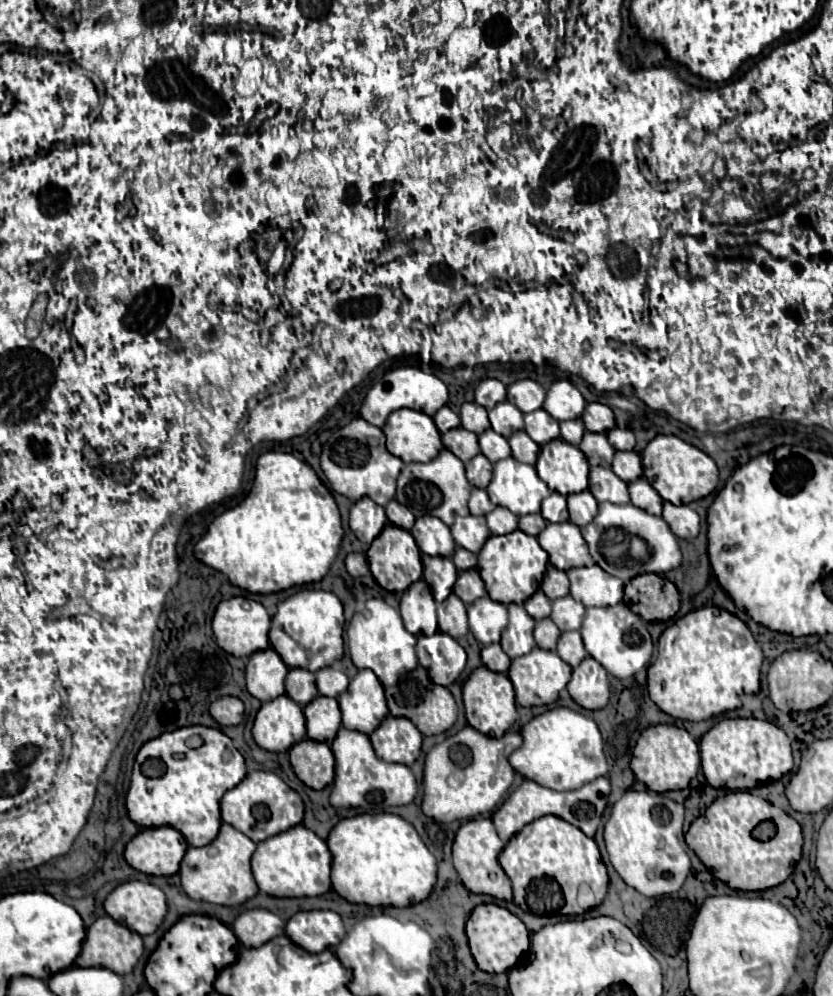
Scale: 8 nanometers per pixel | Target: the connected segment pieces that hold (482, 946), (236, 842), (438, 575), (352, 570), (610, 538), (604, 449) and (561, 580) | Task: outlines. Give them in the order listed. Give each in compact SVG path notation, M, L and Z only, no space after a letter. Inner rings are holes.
M477 905L467 921L467 937L471 953L481 971L505 973L515 967L523 953L529 951L529 931L519 917L497 905Z
M223 823L215 841L203 847L187 849L187 855L183 857L183 863L179 869L183 891L195 901L209 901L209 903L225 905L225 907L235 907L255 897L259 889L257 889L257 883L251 873L251 865L249 865L255 847L257 845L247 835Z
M423 555L421 561L423 561L423 579L429 583L435 601L441 603L453 591L457 579L457 567L451 563L449 557L439 559Z
M349 553L345 559L345 565L347 565L347 571L351 577L361 577L361 575L369 573L369 563L363 553Z
M599 503L599 515L595 519L597 519L597 525L593 521L593 529L591 529L591 523L581 529L589 545L591 557L603 571L619 577L623 583L643 573L663 575L681 565L681 549L679 549L677 537L671 533L663 517L649 515L647 511L635 507L633 503L625 503L625 505ZM633 539L643 543L637 553L631 551Z
M585 433L583 441L579 443L579 449L587 455L589 465L601 465L609 467L615 455L615 449L607 441L607 435L595 435L595 433Z
M549 565L547 571L545 571L545 579L543 579L543 583L541 583L541 591L543 591L551 601L569 595L569 579L567 579L567 573L555 569L553 565Z

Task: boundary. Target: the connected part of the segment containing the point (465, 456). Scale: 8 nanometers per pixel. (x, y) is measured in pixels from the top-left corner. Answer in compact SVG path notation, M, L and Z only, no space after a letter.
M455 427L455 431L447 431L441 439L443 439L443 447L447 451L451 451L453 455L457 455L463 463L467 463L469 459L473 459L475 455L481 453L477 435L463 427Z

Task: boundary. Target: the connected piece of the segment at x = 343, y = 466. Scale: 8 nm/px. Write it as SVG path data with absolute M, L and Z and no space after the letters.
M357 417L343 429L335 431L323 445L321 469L331 487L351 501L369 497L379 505L387 505L395 497L397 477L403 469L403 461L385 449L385 435L379 427Z

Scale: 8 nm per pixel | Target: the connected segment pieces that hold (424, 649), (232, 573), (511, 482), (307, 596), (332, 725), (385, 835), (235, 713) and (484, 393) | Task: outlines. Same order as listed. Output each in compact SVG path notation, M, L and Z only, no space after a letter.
M447 633L417 637L417 659L427 669L433 683L449 687L465 669L465 649Z
M269 451L257 459L255 481L247 499L213 519L207 533L195 545L195 557L201 563L225 573L233 585L245 591L277 593L295 585L321 581L337 557L341 539L343 527L337 503L317 473L291 453Z
M507 457L507 459L501 459L493 465L493 479L491 483L487 485L487 495L491 499L493 505L501 505L501 507L507 507L509 511L513 511L515 515L529 515L529 513L539 513L541 509L541 501L551 495L549 487L537 477L537 471L533 465L527 465L527 463L519 463L517 459L513 457Z
M301 589L277 605L277 613L271 619L269 641L287 667L303 667L315 673L343 657L343 625L343 605L335 593Z
M319 695L303 709L303 713L305 713L307 737L331 745L341 727L341 711L337 699Z
M391 813L355 815L343 819L327 837L333 853L333 889L349 903L409 907L421 903L433 891L437 861L411 823Z
M223 697L211 703L209 713L219 725L239 725L243 719L243 703L237 697Z
M483 379L475 391L475 403L491 409L495 403L501 403L507 399L507 387L497 379Z

